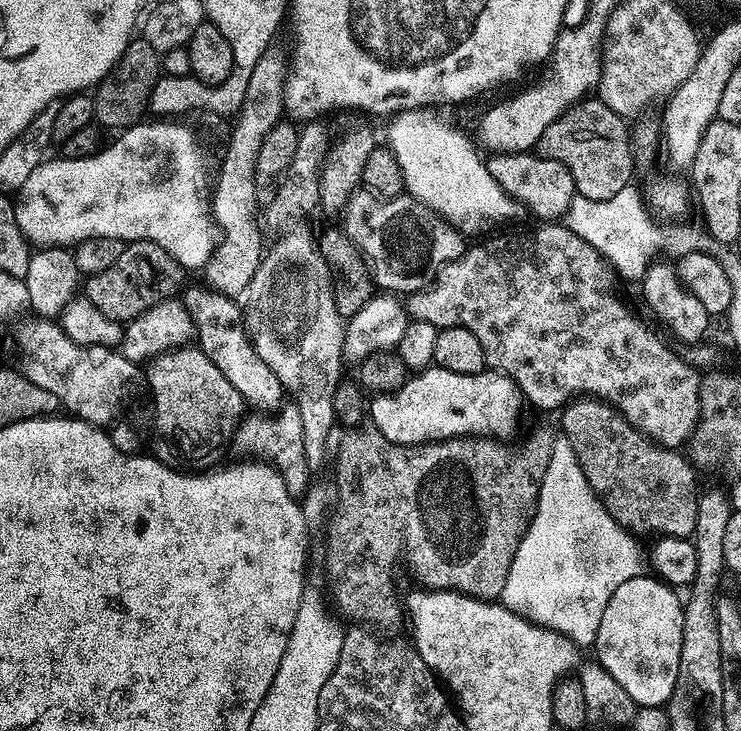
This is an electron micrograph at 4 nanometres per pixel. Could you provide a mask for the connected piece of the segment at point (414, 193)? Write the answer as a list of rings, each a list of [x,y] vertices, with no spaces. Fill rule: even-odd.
[[[411,108],[405,112],[395,113],[387,121],[388,141],[386,147],[391,152],[396,165],[400,167],[401,178],[407,195],[415,200],[417,205],[423,206],[429,213],[435,214],[441,221],[451,225],[465,238],[480,238],[483,232],[495,233],[503,224],[511,220],[520,220],[526,216],[526,209],[506,194],[494,177],[490,174],[485,157],[476,153],[474,145],[468,141],[468,136],[460,128],[455,128],[448,120],[439,116],[439,111],[427,108]]]

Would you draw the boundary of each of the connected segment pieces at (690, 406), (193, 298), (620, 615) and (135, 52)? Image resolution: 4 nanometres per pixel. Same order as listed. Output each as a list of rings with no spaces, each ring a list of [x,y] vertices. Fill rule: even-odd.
[[[548,222],[541,228],[544,229],[541,230],[540,236],[500,236],[504,234],[496,234],[489,239],[493,240],[485,248],[480,245],[480,242],[473,243],[476,245],[473,248],[471,245],[457,260],[447,264],[427,288],[419,292],[413,292],[407,297],[406,307],[411,319],[430,322],[430,326],[434,326],[437,330],[453,328],[454,326],[462,326],[466,330],[470,330],[470,334],[474,334],[474,338],[478,338],[478,343],[482,346],[485,365],[491,371],[500,372],[501,375],[508,376],[509,379],[516,381],[520,388],[520,395],[524,397],[529,405],[533,404],[536,408],[556,408],[555,410],[560,410],[568,401],[587,394],[597,400],[604,400],[613,408],[617,408],[636,429],[649,436],[651,440],[656,441],[662,447],[679,449],[681,446],[687,445],[692,436],[695,435],[700,422],[701,373],[696,373],[690,365],[684,364],[676,353],[671,352],[654,333],[648,330],[646,325],[635,320],[604,289],[608,284],[609,269],[606,267],[603,256],[597,254],[589,244],[582,243],[563,223]]]
[[[203,285],[186,288],[180,299],[191,317],[197,345],[210,362],[229,379],[247,405],[259,411],[275,411],[283,403],[284,389],[277,375],[254,350],[239,303],[233,297]]]
[[[652,574],[622,582],[606,611],[594,641],[595,660],[640,708],[659,708],[672,699],[682,662],[684,606],[671,587]]]
[[[134,38],[126,46],[122,58],[118,58],[116,65],[108,71],[108,75],[95,85],[94,103],[96,114],[94,117],[97,125],[105,124],[108,128],[123,130],[139,124],[145,119],[149,111],[151,91],[162,75],[162,56],[150,46],[143,38]]]

